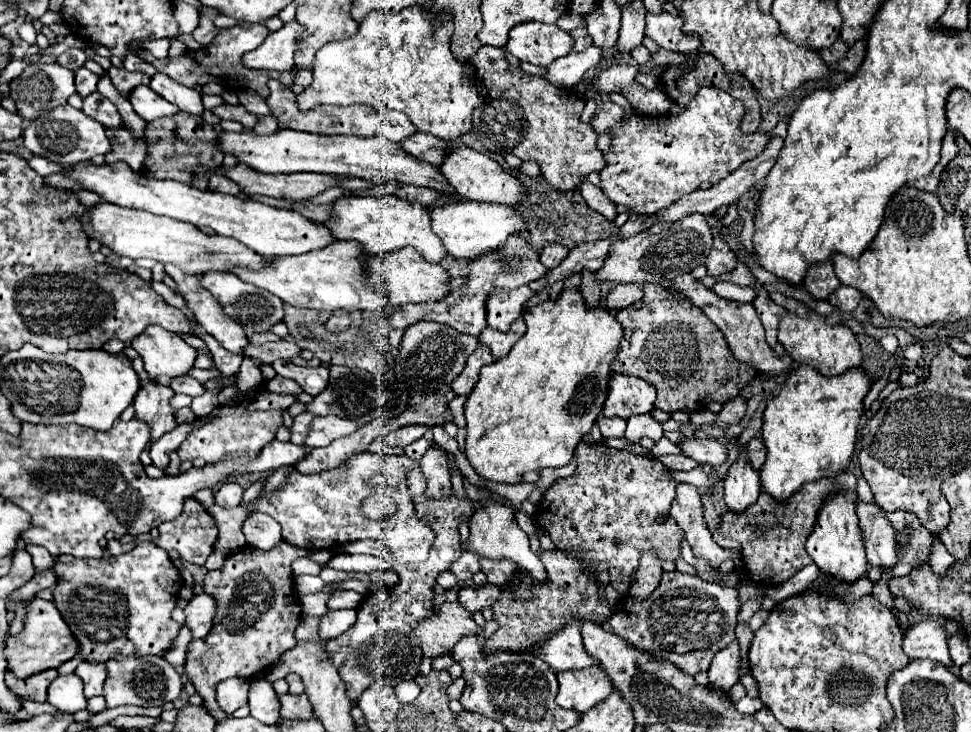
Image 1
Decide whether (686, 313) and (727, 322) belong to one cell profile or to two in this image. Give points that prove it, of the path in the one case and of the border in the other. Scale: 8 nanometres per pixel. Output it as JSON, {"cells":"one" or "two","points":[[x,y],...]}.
{"cells":"two","points":[[680,295],[688,299],[694,306],[697,306],[701,313],[704,313],[722,331],[731,350]]}

